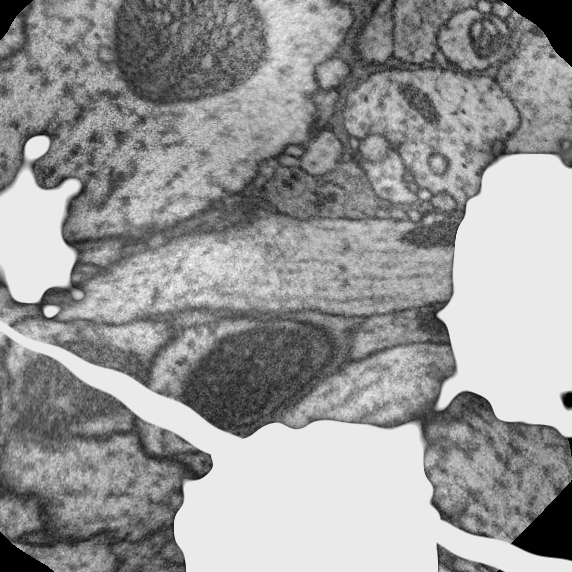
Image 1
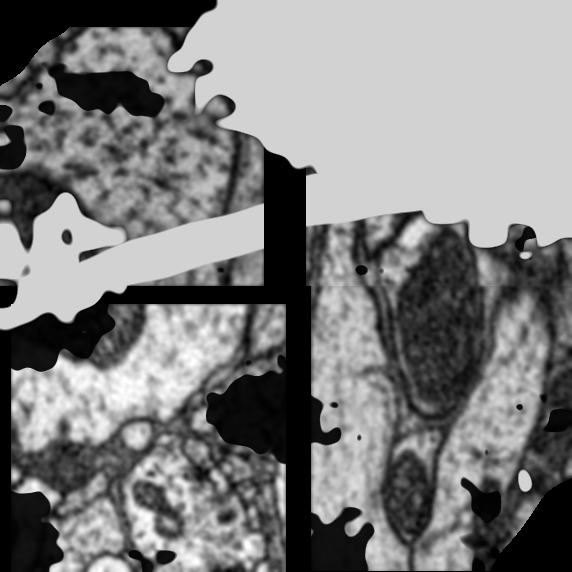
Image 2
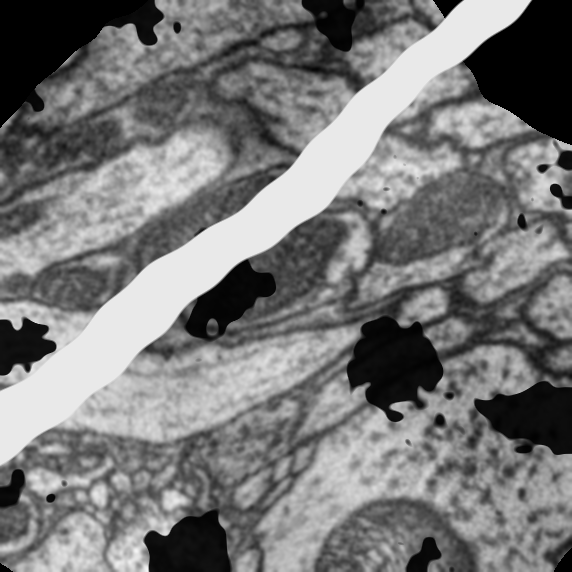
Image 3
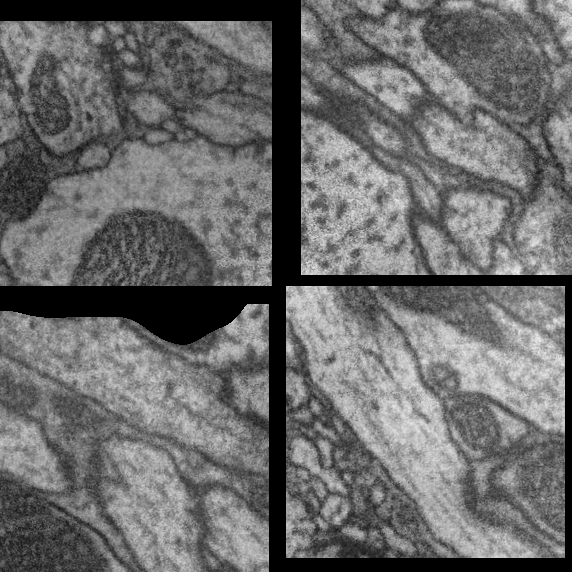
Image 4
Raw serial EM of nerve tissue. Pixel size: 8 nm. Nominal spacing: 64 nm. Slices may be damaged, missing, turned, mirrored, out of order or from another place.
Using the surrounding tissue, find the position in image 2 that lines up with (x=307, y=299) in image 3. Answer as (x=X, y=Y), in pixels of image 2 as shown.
(x=397, y=300)

